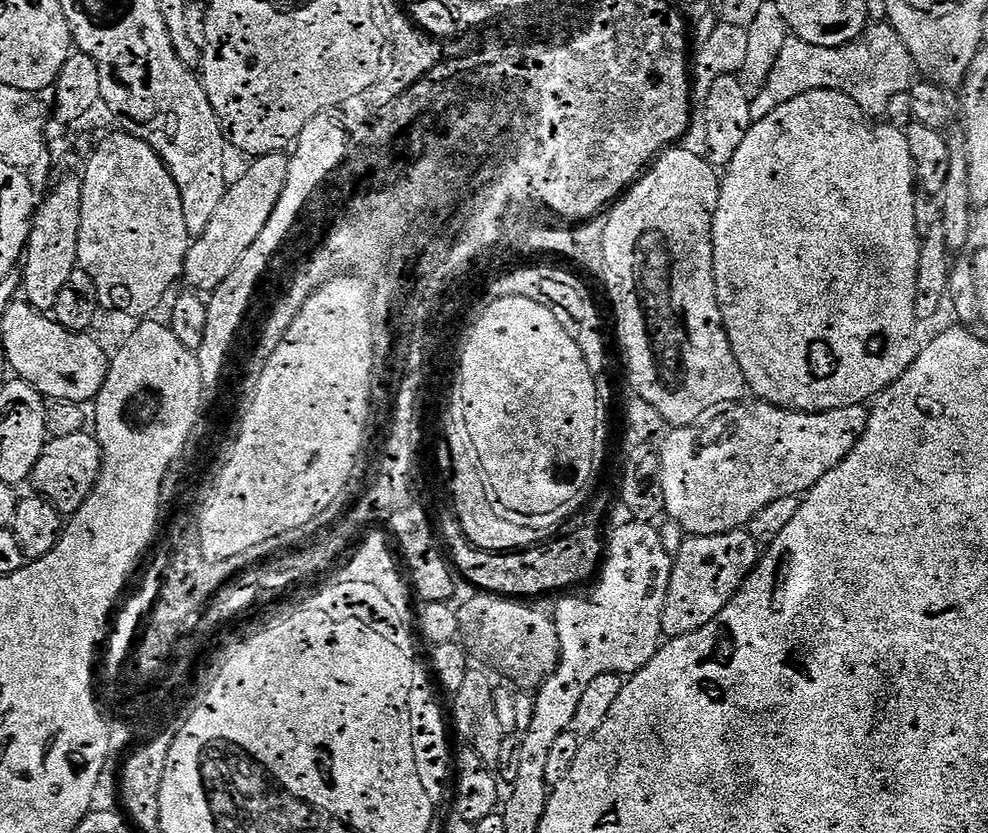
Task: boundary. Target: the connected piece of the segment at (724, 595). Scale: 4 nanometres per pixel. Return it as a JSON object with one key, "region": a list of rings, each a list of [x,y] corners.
{"region":[[[748,530],[724,532],[720,536],[689,535],[675,553],[672,581],[664,607],[663,635],[688,636],[706,626],[736,597],[745,580],[760,562],[762,548]]]}

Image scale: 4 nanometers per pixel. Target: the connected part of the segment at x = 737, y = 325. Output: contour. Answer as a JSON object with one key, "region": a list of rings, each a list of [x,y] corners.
{"region":[[[812,89],[810,92],[804,92],[795,97],[792,101],[774,109],[774,111],[761,120],[752,124],[750,131],[746,134],[745,140],[739,146],[737,153],[722,176],[722,185],[720,187],[720,205],[716,212],[716,221],[713,224],[713,237],[715,247],[715,271],[719,279],[716,282],[716,288],[720,295],[720,300],[725,312],[725,322],[727,324],[729,340],[732,342],[733,352],[736,354],[738,366],[741,367],[747,387],[752,388],[752,392],[757,401],[766,404],[776,404],[779,408],[790,408],[793,412],[829,412],[830,410],[842,410],[855,404],[864,406],[869,402],[875,401],[880,393],[885,392],[898,377],[914,363],[916,357],[920,354],[921,345],[916,344],[916,322],[917,315],[917,297],[919,296],[918,274],[919,258],[921,250],[921,237],[916,233],[916,216],[918,202],[916,202],[916,192],[918,193],[918,177],[916,172],[915,160],[911,156],[909,133],[903,128],[885,126],[875,132],[872,129],[873,121],[865,115],[865,112],[855,104],[854,98],[850,98],[844,92],[834,89]]]}

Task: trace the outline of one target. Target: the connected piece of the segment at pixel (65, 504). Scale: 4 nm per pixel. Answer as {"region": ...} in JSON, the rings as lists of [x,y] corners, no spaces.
{"region":[[[87,431],[70,434],[70,438],[52,438],[44,445],[44,453],[30,477],[36,483],[35,491],[49,500],[61,514],[79,512],[92,494],[102,471],[102,449],[95,435]]]}

